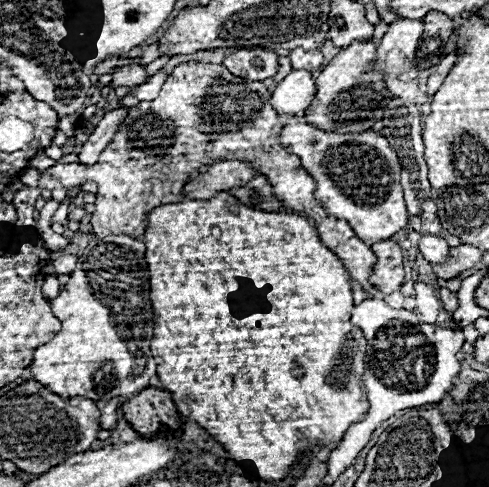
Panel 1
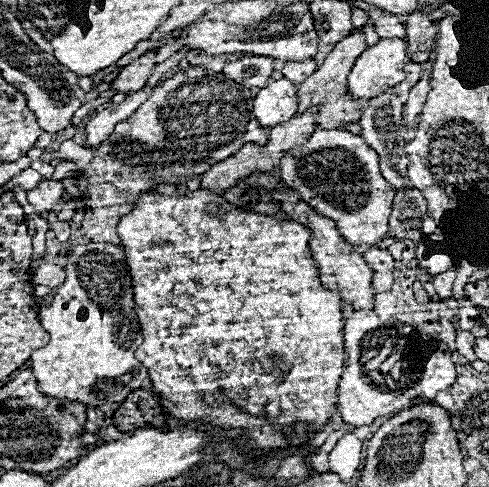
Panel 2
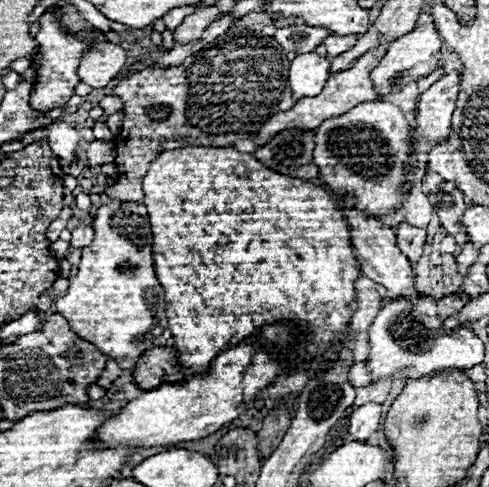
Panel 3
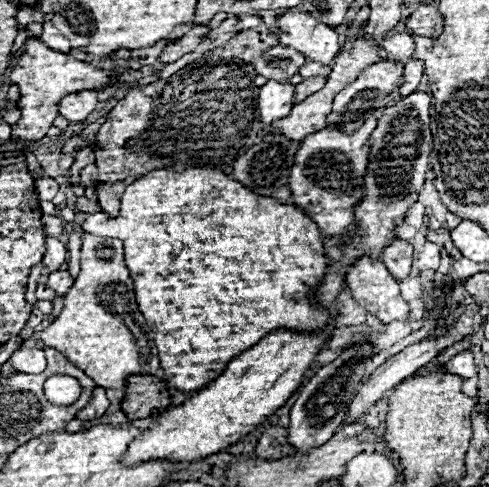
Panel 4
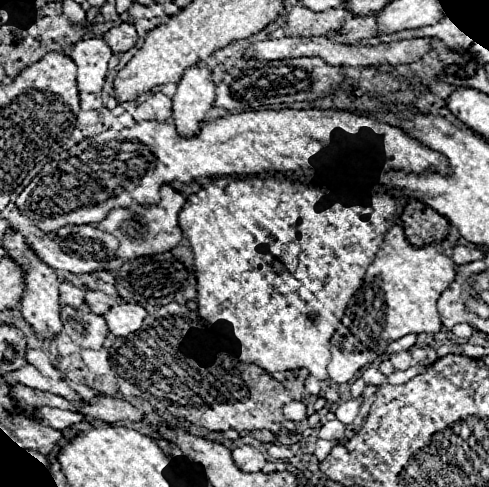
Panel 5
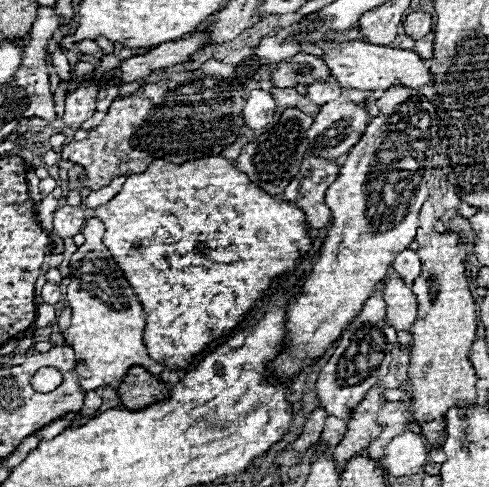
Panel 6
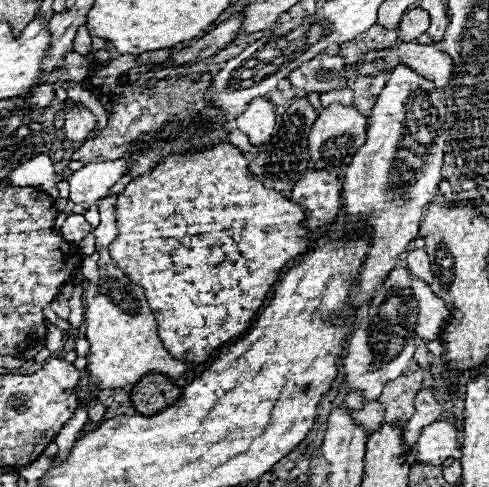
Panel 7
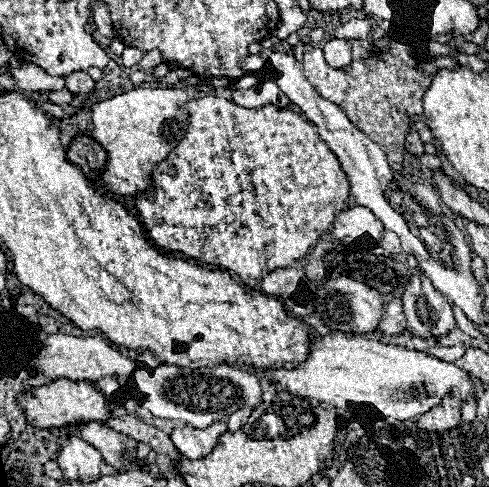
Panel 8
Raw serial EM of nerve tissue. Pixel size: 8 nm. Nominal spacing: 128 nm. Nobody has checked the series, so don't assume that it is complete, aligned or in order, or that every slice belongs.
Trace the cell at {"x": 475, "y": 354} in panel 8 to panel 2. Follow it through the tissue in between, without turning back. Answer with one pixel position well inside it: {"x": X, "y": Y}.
{"x": 421, "y": 33}

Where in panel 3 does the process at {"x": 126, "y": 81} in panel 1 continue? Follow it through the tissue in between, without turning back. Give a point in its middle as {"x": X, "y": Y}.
{"x": 193, "y": 28}

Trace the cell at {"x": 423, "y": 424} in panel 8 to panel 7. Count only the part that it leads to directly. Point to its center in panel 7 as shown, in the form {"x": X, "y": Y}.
{"x": 434, "y": 65}

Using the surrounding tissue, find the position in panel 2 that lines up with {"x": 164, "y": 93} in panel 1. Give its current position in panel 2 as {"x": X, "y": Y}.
{"x": 152, "y": 101}

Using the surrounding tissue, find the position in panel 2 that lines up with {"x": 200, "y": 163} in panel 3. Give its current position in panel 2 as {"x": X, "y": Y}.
{"x": 167, "y": 201}

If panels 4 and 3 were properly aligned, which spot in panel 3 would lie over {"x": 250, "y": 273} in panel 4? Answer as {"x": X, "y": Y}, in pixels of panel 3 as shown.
{"x": 268, "y": 247}

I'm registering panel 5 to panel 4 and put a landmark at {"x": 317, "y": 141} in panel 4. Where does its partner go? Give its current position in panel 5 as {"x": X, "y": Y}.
{"x": 120, "y": 255}

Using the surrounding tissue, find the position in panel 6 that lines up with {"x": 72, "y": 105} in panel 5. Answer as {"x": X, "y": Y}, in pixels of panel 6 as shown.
{"x": 462, "y": 203}

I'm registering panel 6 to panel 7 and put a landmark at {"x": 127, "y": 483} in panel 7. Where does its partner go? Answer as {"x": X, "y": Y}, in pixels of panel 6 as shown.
{"x": 108, "y": 476}

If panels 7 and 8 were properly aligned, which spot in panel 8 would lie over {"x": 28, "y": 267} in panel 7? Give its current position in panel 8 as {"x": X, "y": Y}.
{"x": 195, "y": 21}

